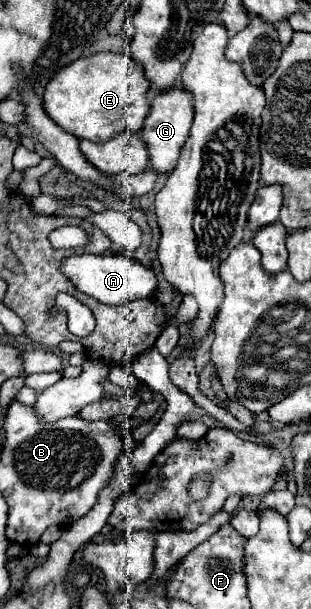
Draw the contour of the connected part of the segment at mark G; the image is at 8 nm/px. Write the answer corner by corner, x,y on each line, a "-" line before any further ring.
176,85
172,91
164,93
164,95
156,95
150,107
150,113
144,121
142,127
142,141
148,147
148,159
150,159
150,171
154,171
156,175
168,175
176,169
178,159
180,159
180,151
188,139
190,133
190,125
194,119
192,113
192,95
186,95
186,91
182,91
180,85

